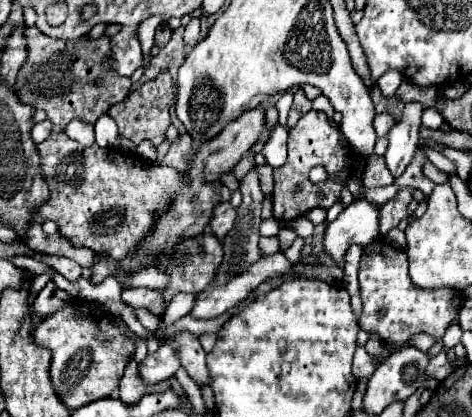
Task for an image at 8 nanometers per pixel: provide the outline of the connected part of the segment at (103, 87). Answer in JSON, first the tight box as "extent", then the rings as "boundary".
{"extent":[17,26,129,126],"boundary":[[[31,26],[27,28],[27,44],[29,58],[19,74],[17,90],[21,92],[23,100],[29,100],[31,106],[35,106],[35,110],[45,110],[53,124],[67,126],[75,118],[95,124],[97,118],[107,114],[113,104],[129,96],[125,78],[107,68],[107,36],[101,36],[99,40],[87,40],[87,36],[83,36],[77,42],[67,42],[47,38],[35,26]]]}

